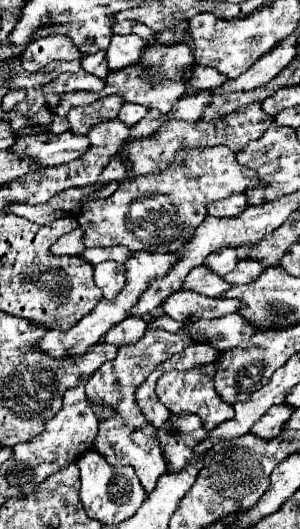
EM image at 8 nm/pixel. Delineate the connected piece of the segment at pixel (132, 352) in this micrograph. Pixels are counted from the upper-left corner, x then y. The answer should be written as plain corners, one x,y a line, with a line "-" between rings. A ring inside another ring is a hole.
146,330
140,342
122,346
118,350
118,356
110,362
104,362
104,366
100,366
100,370
96,370
96,374
86,384
86,398
90,402
96,402
98,406
112,408
114,412
110,418
98,422
98,436
94,440
94,448
106,458
108,464
132,466
148,494
152,492
152,486
156,486
160,474
166,472
166,462
158,444
156,428
152,428
150,422
144,418
142,410
136,404
134,392
158,364
184,350
184,346
188,344
192,344
188,334
166,334
164,330

